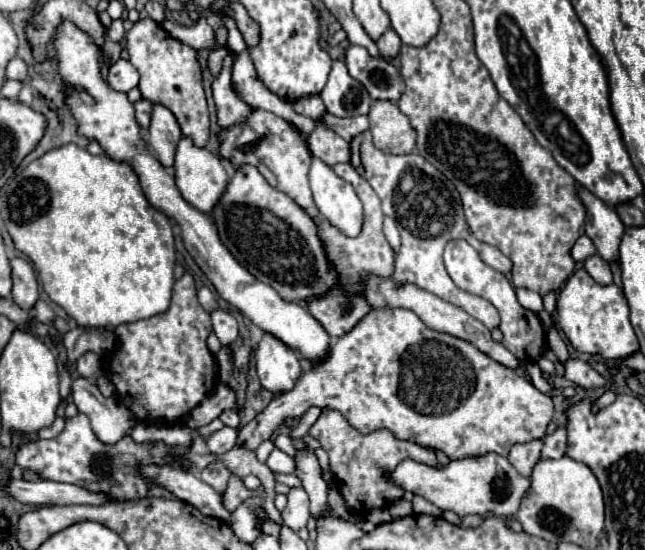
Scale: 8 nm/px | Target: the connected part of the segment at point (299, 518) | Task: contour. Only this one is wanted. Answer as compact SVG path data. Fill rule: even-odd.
M292 487L288 493L288 505L282 511L284 523L292 529L292 531L300 531L302 527L306 527L310 513L308 513L308 493L302 487Z

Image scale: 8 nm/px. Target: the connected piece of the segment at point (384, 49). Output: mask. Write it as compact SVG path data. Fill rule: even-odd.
M388 29L388 31L386 31L386 33L376 41L376 45L378 45L378 51L380 51L382 57L392 59L394 55L398 55L402 41L400 41L400 37L396 35L394 29Z

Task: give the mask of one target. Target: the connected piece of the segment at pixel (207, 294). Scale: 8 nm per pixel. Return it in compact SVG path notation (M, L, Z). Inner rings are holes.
M202 287L202 289L198 291L198 301L200 301L200 305L202 305L208 313L212 313L214 309L218 309L218 303L216 303L216 299L214 299L214 295L212 295L212 291L210 291L208 287Z

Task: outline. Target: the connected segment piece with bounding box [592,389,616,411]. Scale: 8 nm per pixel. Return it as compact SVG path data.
M612 389L604 391L604 393L592 403L592 411L600 411L600 409L608 407L610 403L614 403L614 399L616 399L616 391L612 391Z

